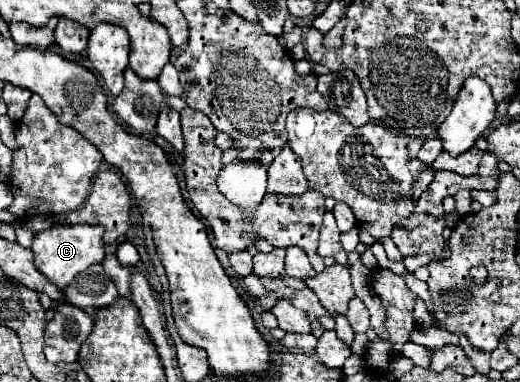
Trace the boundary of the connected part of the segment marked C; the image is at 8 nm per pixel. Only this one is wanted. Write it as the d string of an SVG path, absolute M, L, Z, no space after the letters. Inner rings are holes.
M60 224L42 230L34 236L34 242L30 246L34 252L34 264L48 280L52 280L56 286L64 290L74 280L74 276L84 272L88 266L104 260L106 252L104 252L102 234L104 234L102 226L90 226L90 224L76 224L76 226Z

